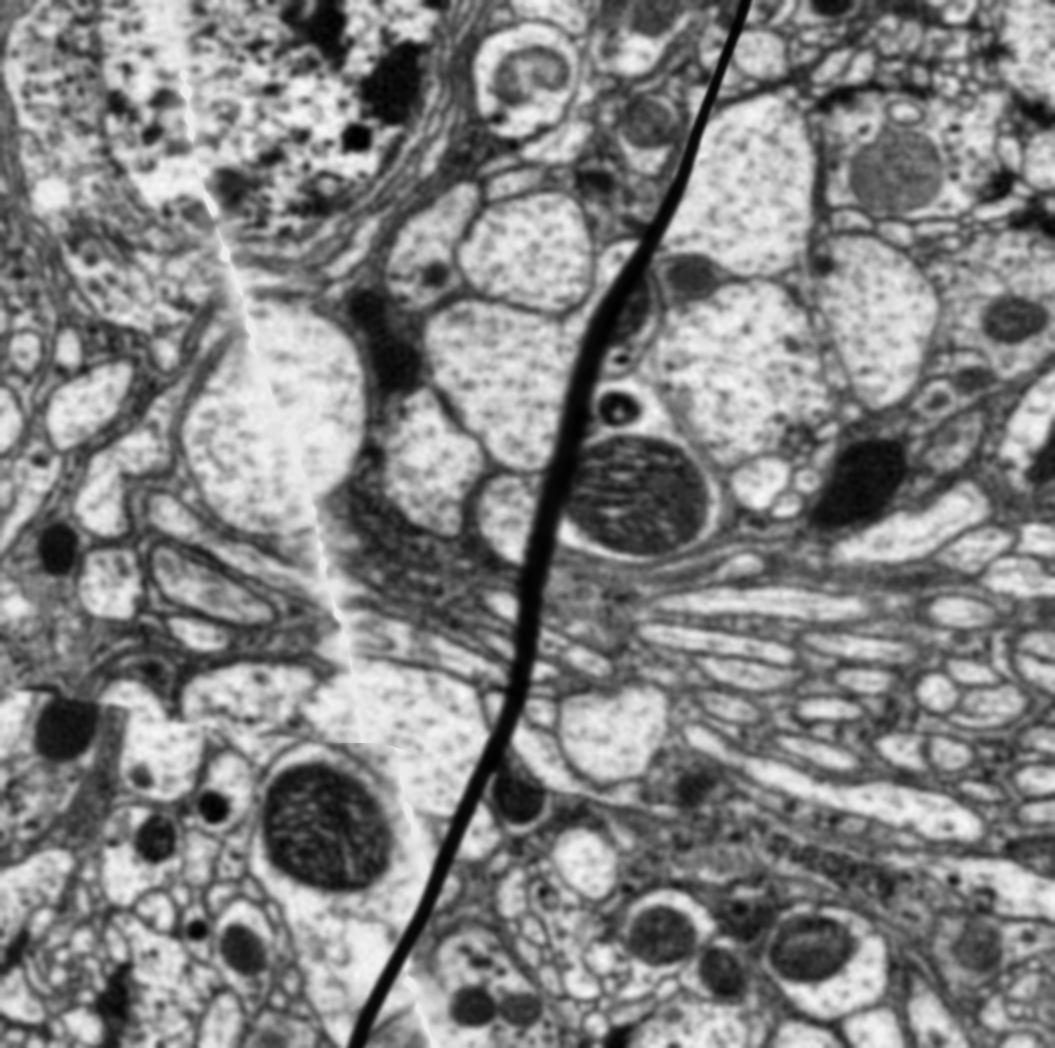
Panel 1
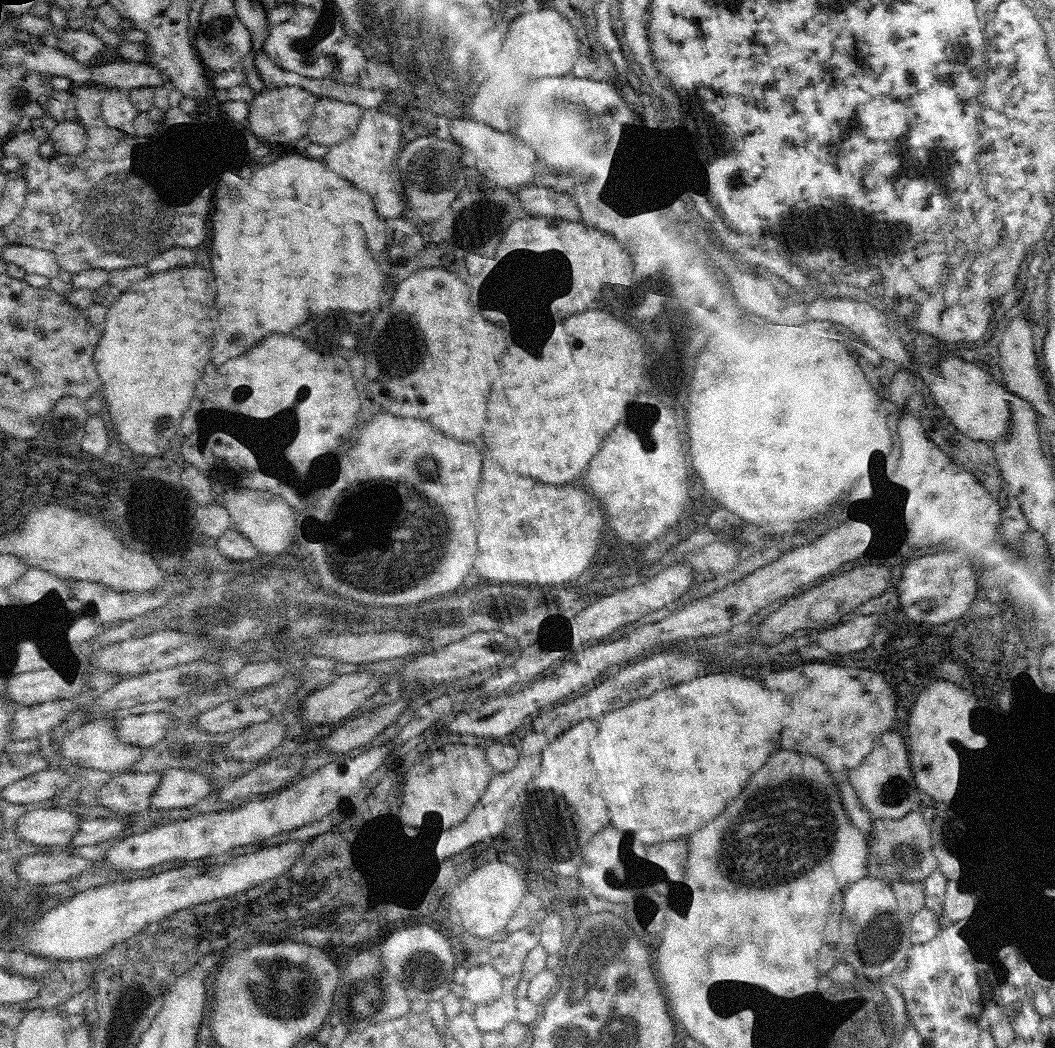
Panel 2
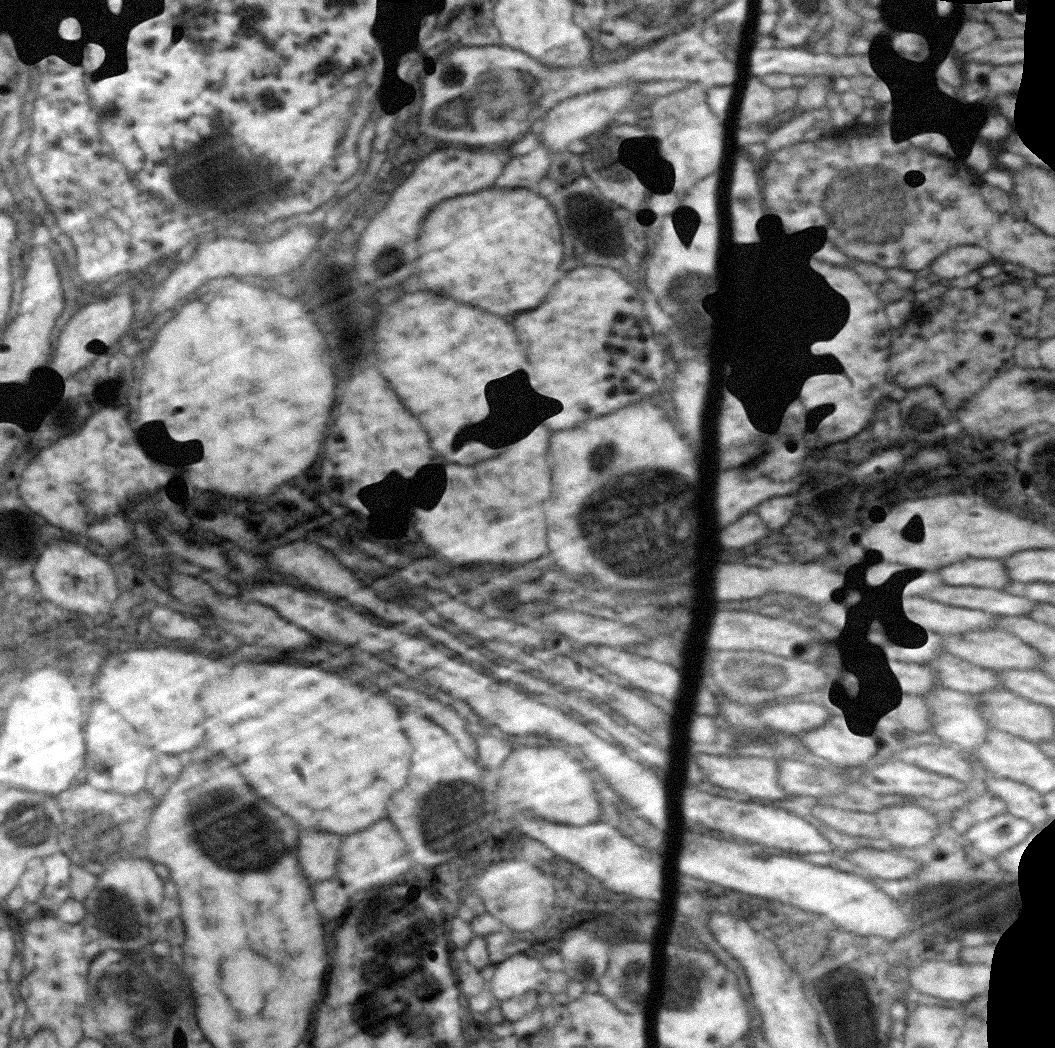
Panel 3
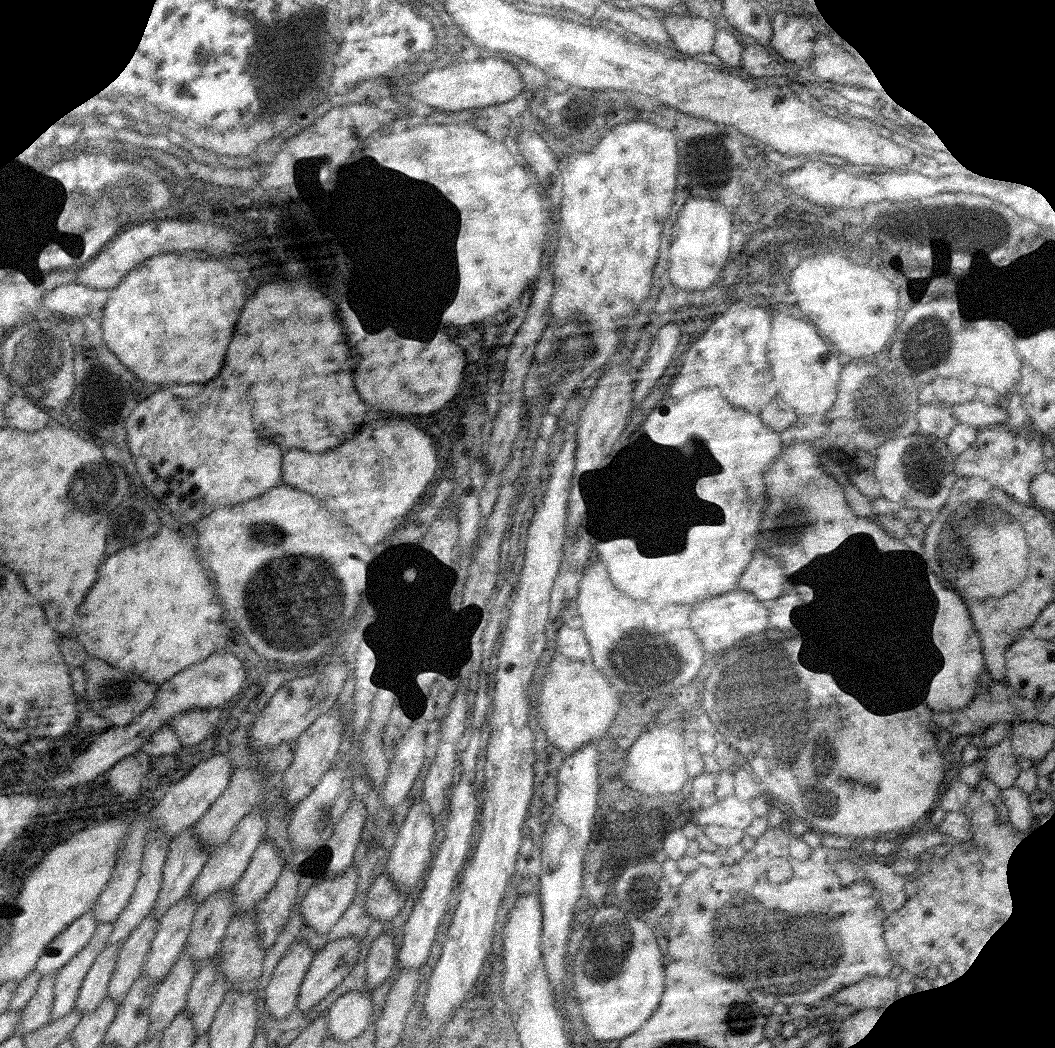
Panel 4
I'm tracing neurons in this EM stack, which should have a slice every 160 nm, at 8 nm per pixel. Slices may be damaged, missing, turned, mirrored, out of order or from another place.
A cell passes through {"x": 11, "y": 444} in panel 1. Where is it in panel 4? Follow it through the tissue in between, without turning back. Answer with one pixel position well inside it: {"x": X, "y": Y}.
{"x": 690, "y": 35}

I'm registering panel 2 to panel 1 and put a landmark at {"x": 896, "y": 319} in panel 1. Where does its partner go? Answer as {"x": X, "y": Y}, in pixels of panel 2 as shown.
{"x": 133, "y": 366}

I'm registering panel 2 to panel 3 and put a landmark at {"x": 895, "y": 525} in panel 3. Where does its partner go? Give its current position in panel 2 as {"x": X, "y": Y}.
{"x": 92, "y": 528}

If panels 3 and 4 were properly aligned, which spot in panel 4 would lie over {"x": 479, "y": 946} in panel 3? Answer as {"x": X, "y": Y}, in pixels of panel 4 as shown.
{"x": 717, "y": 766}

